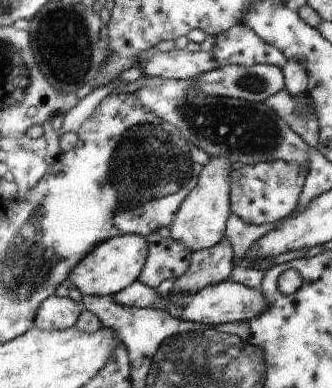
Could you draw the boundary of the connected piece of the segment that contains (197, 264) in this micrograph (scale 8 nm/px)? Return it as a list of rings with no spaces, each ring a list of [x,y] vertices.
[[[225,237],[210,249],[191,253],[188,269],[175,279],[170,293],[194,295],[205,287],[226,281],[232,267],[232,249]]]

